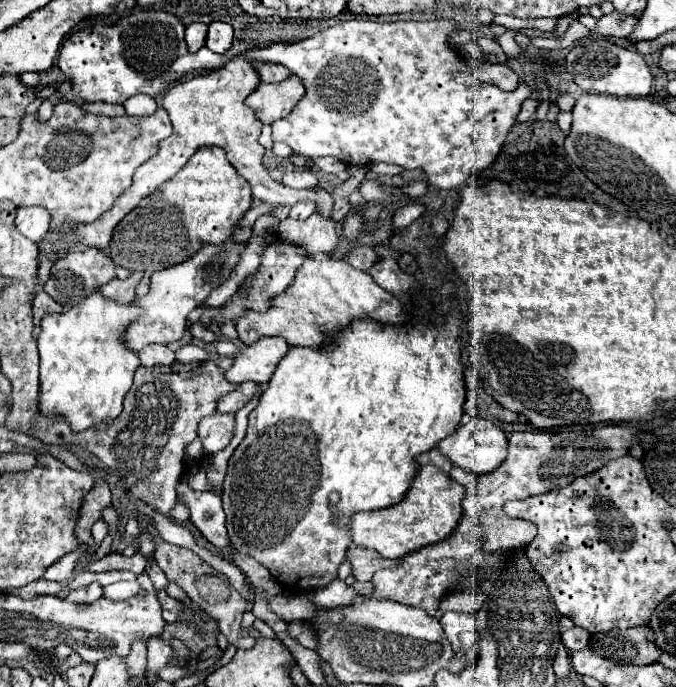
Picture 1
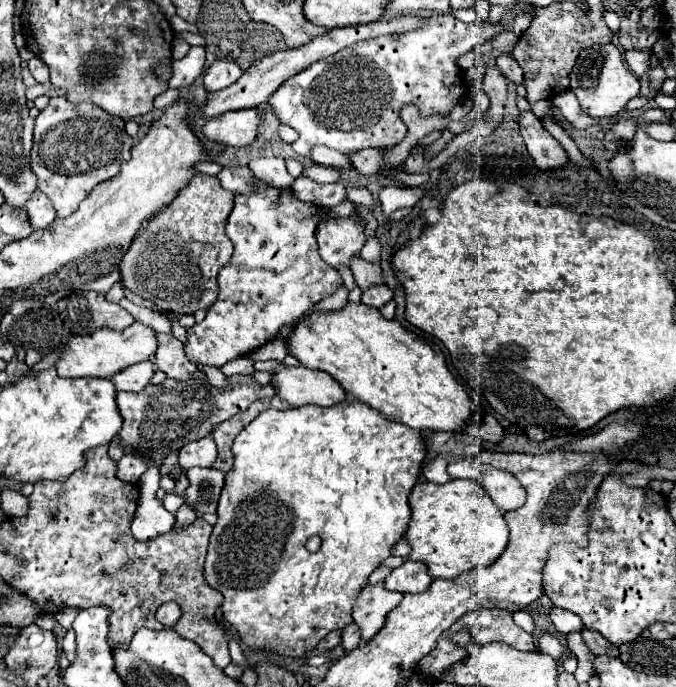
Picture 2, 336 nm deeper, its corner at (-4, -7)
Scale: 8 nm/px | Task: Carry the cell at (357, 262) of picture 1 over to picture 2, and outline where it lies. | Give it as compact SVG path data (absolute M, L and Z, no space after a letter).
M372 286L362 292L362 302L372 308L382 308L392 300L392 290L388 286Z

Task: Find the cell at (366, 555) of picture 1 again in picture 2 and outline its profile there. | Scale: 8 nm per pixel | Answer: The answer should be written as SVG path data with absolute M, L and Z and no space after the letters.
M406 560L402 566L394 568L388 574L384 586L396 592L424 592L430 586L430 582L432 576L428 574L428 568L424 568L422 562Z

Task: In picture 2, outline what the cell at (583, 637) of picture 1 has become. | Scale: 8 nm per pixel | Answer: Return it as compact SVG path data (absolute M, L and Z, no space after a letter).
M582 630L582 636L584 636L584 642L588 644L588 648L592 650L592 654L600 656L600 654L606 654L606 656L618 656L618 646L614 646L612 642L608 642L602 634L596 634L594 630Z

